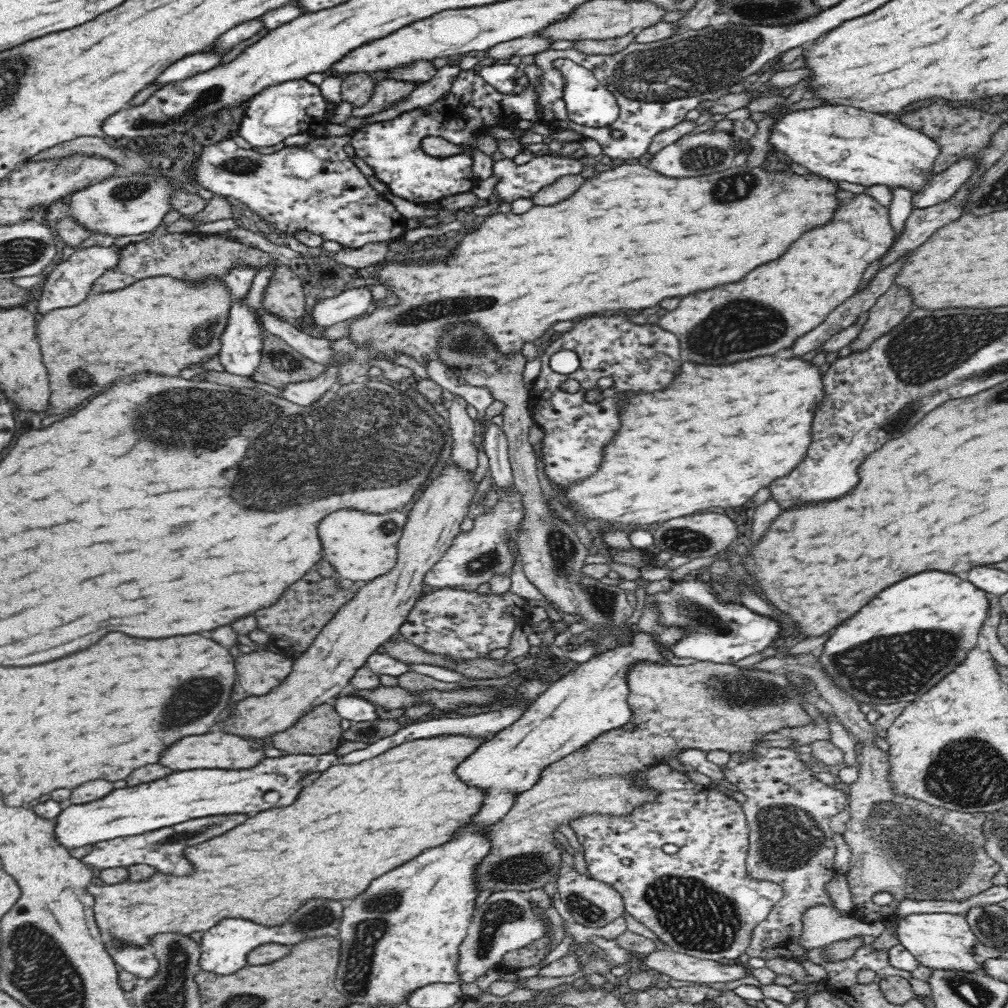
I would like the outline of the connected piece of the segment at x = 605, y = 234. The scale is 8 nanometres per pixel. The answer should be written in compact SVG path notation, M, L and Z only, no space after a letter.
M623 164L612 168L599 168L595 175L587 174L590 178L586 178L586 182L566 200L562 200L560 204L554 206L532 206L528 212L524 214L503 214L494 213L494 216L488 215L488 218L482 222L482 226L478 230L474 230L472 234L466 234L462 238L462 242L456 246L456 250L442 260L432 260L432 262L414 262L414 260L406 260L406 262L388 262L374 272L374 276L378 277L378 282L386 286L388 290L392 290L400 302L394 306L382 306L376 304L372 312L366 312L352 318L348 324L348 335L350 341L354 343L355 348L368 349L370 358L375 359L380 356L382 360L394 361L400 354L412 357L422 366L426 366L430 361L438 361L442 366L447 366L447 362L443 362L443 358L438 356L436 348L440 346L440 336L446 334L454 324L460 322L470 322L480 326L490 340L494 342L494 346L502 352L502 355L510 355L521 353L523 346L528 343L533 343L534 340L544 336L546 330L550 326L554 326L556 322L564 322L564 320L578 320L578 318L586 318L586 316L596 316L596 314L604 314L604 312L618 312L618 310L640 310L640 308L650 308L654 304L658 304L664 298L674 298L674 296L688 296L692 292L698 290L708 290L714 288L718 284L728 284L728 282L736 282L742 280L748 272L752 272L754 268L780 258L794 240L798 240L808 228L826 224L834 210L838 208L840 200L834 196L834 192L838 190L829 180L822 180L818 175L800 176L800 174L784 174L784 180L780 180L778 172L765 172L764 167L748 168L747 165L736 168L732 166L726 172L714 174L714 176L698 176L698 178L666 178L666 176L658 176L658 172L651 170L642 164Z

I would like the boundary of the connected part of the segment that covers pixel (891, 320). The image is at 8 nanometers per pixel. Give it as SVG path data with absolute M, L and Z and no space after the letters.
M892 285L867 310L866 320L860 328L860 334L850 342L852 353L867 351L871 344L881 336L887 335L894 327L903 322L904 318L912 312L912 298L906 290Z

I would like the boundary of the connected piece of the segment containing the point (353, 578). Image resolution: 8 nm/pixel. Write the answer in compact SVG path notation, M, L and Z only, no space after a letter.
M340 510L328 514L320 520L320 540L322 556L338 570L338 578L347 582L369 583L377 576L388 572L397 562L397 544L403 533L407 516L402 511L392 510L384 514L360 512L360 510Z

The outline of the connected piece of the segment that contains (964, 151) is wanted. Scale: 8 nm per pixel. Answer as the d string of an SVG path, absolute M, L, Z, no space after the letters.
M932 104L928 108L920 108L918 112L908 112L900 116L899 121L932 137L940 145L942 152L933 166L936 175L944 173L948 166L954 165L967 155L980 154L989 146L991 136L1003 125L1000 115L988 114L962 104Z

